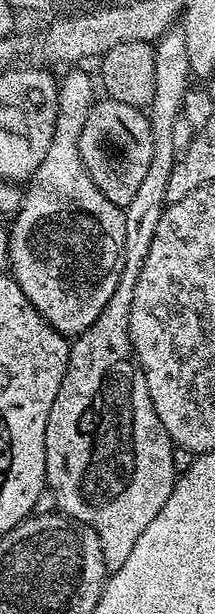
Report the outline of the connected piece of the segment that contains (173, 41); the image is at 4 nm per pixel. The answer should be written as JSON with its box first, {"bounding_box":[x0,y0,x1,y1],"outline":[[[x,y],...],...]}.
{"bounding_box":[46,28,192,571],"outline":[[[171,28],[162,38],[153,43],[156,56],[156,93],[148,107],[150,131],[152,132],[152,164],[145,174],[136,196],[124,207],[124,265],[120,272],[120,284],[116,284],[116,292],[112,292],[112,300],[104,304],[104,312],[96,316],[96,324],[89,326],[82,334],[70,342],[70,359],[64,372],[64,380],[60,384],[60,392],[56,392],[56,400],[52,400],[52,412],[48,412],[46,421],[46,485],[49,493],[54,493],[54,502],[59,511],[68,518],[75,518],[100,536],[100,548],[104,556],[107,571],[120,569],[124,560],[132,553],[136,540],[140,540],[140,532],[156,520],[160,508],[172,496],[176,469],[174,470],[174,453],[176,447],[164,424],[160,424],[160,416],[156,416],[156,408],[152,408],[152,396],[148,392],[148,384],[142,375],[130,343],[130,313],[132,312],[132,296],[136,292],[136,280],[140,280],[140,268],[144,268],[152,238],[160,224],[162,215],[166,213],[168,203],[168,176],[176,161],[176,151],[172,146],[172,127],[176,116],[182,113],[184,92],[192,85],[192,75],[188,62],[187,45],[184,44],[184,32],[181,28]]]}

